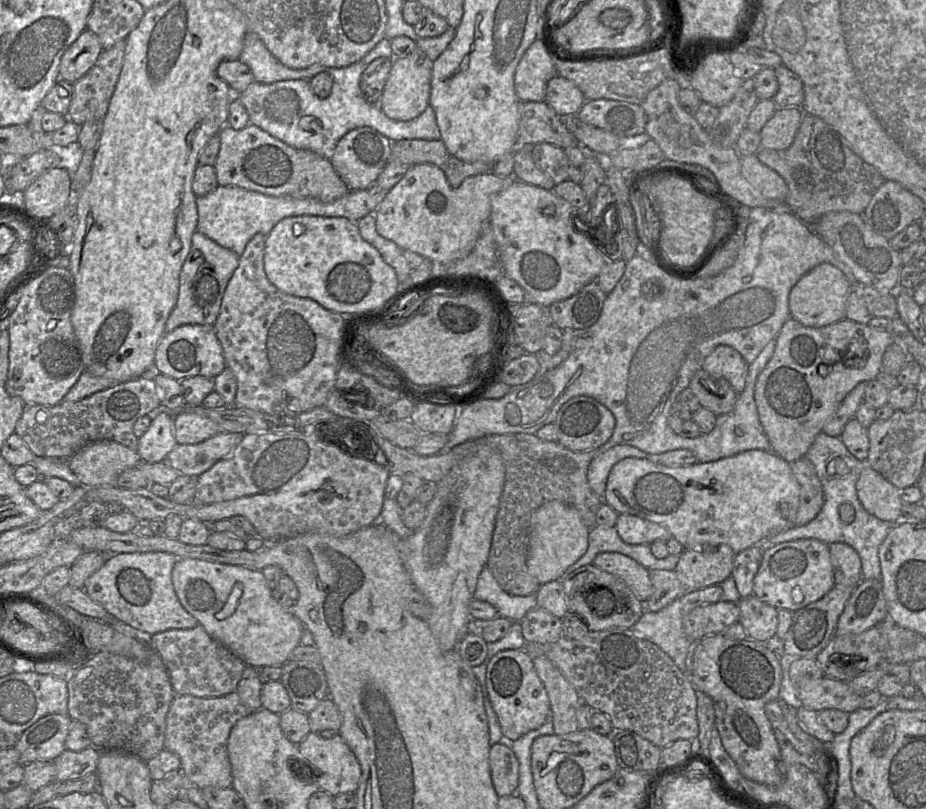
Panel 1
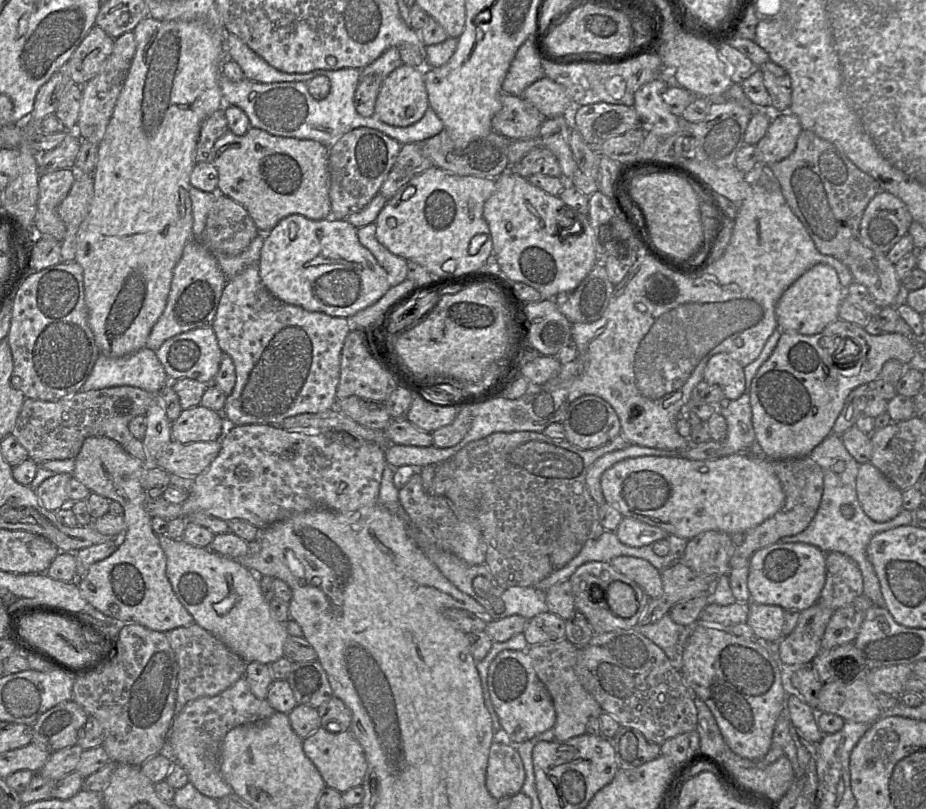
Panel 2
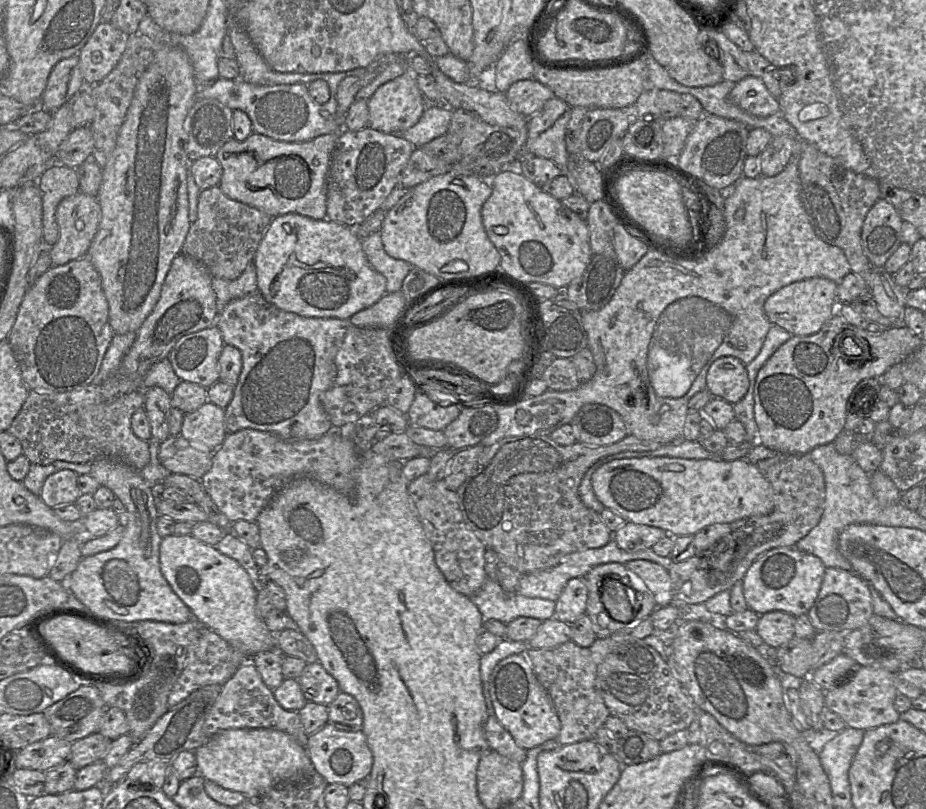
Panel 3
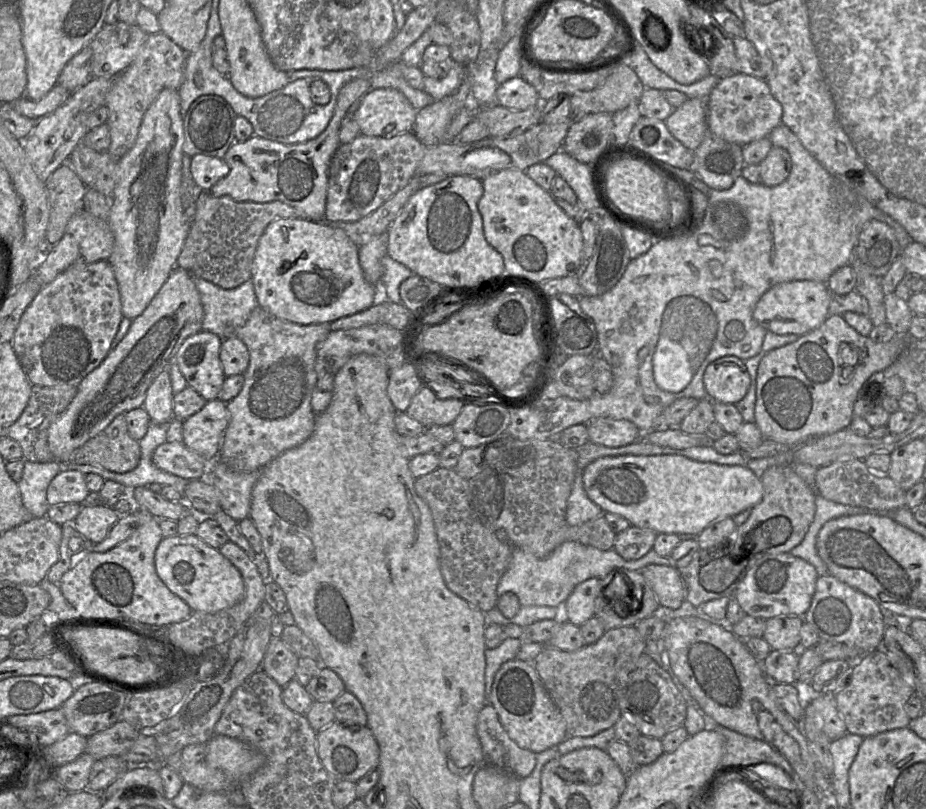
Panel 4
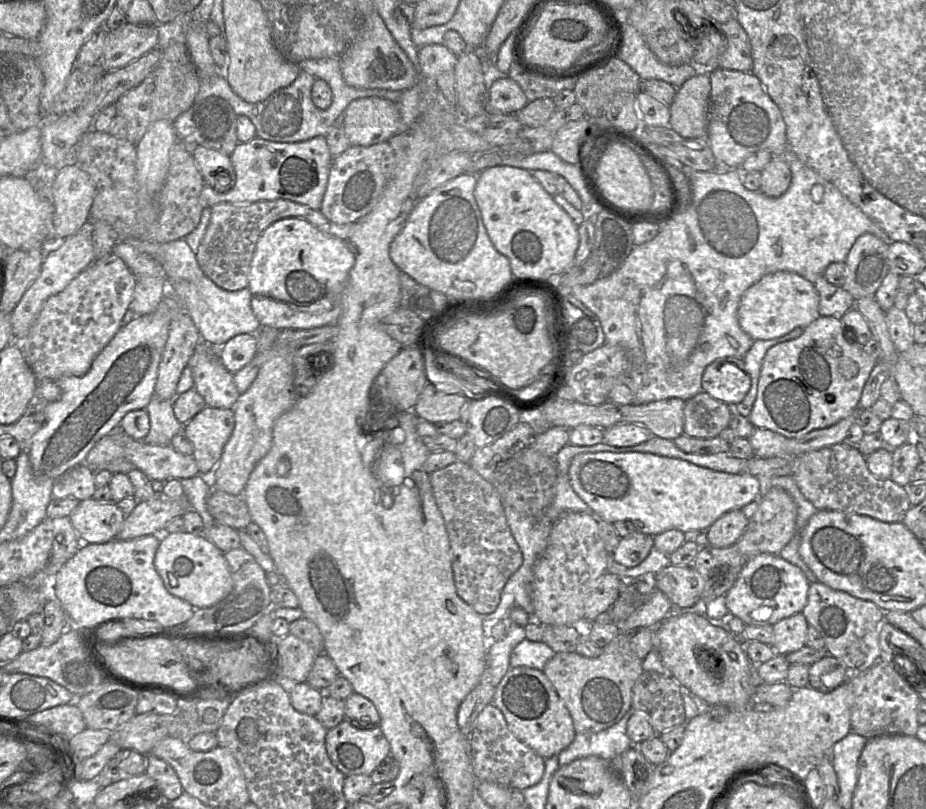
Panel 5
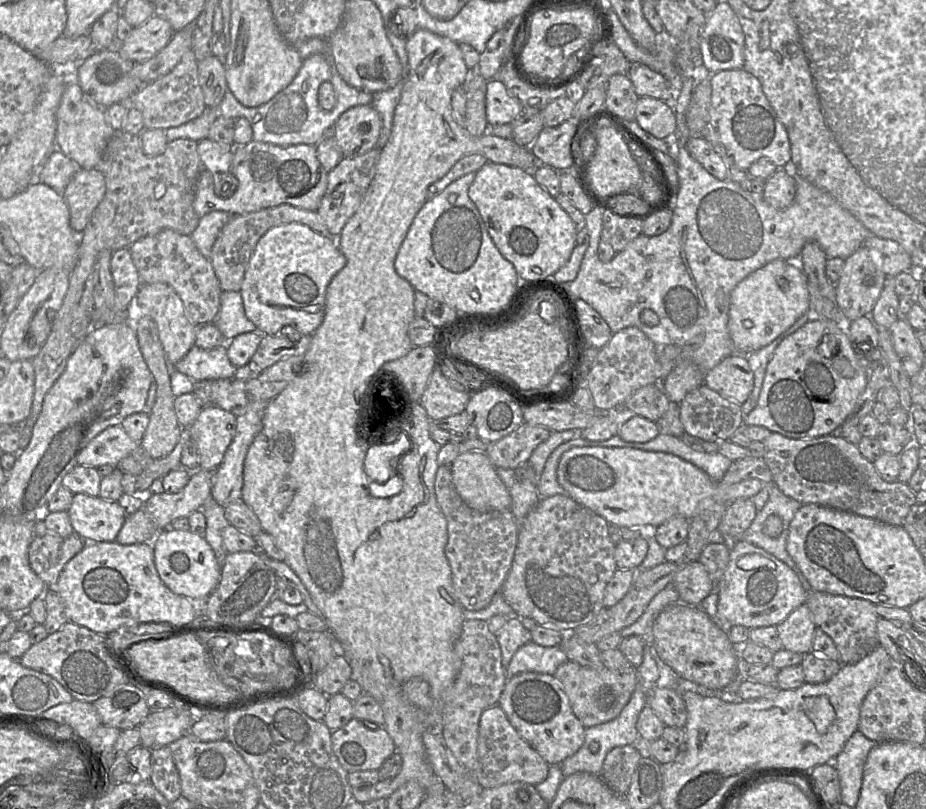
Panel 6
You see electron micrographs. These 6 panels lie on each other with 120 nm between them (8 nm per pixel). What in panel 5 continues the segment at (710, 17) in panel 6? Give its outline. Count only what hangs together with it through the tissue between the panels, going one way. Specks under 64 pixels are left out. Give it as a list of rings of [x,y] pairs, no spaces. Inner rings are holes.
[[[736,18],[721,25],[727,40],[727,48],[719,57],[718,67],[732,70],[751,72],[753,58],[750,40]]]

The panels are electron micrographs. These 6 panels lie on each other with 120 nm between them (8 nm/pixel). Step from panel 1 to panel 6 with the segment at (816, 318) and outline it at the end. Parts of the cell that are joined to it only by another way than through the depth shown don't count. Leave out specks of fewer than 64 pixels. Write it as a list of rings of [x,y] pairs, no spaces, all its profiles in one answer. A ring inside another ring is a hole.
[[[773,260],[749,274],[732,290],[728,331],[735,352],[747,356],[770,344],[809,311],[807,277],[796,261]]]

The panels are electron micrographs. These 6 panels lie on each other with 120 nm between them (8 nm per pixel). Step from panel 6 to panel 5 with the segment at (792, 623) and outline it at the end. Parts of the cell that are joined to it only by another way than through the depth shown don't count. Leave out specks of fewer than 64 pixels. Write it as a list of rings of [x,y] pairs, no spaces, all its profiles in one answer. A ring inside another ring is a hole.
[[[797,613],[773,625],[773,649],[787,655],[806,646],[809,623],[803,613]]]

